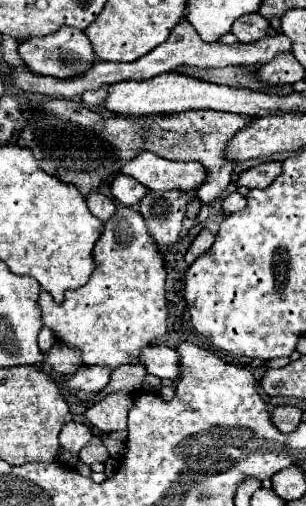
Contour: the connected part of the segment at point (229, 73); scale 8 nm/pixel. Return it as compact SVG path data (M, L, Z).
M180 66L180 72L192 74L200 80L210 80L216 84L230 84L238 88L250 88L250 90L268 90L264 84L260 84L252 72L244 72L240 66L226 66L226 68L196 68L196 66Z

